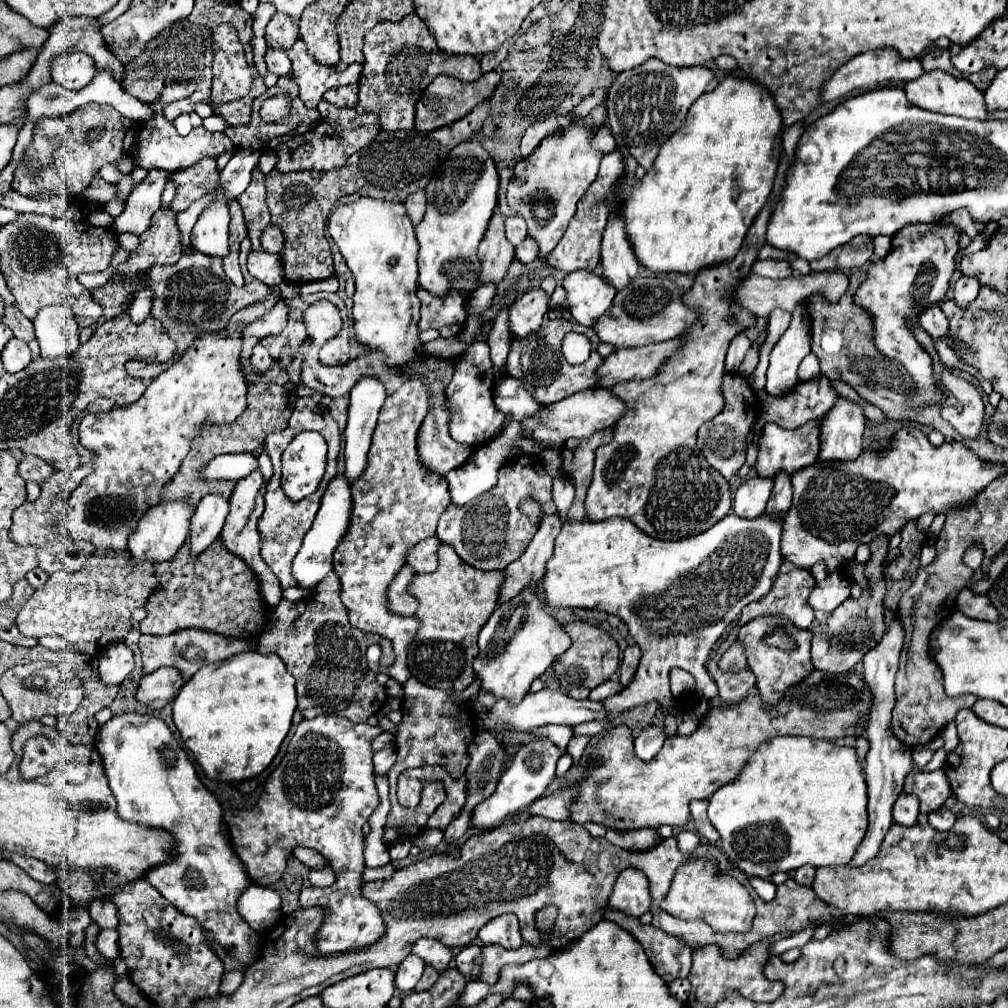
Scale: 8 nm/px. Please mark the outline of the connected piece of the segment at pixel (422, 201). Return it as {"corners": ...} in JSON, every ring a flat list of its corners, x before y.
{"corners":[[426,191,412,193,406,199,406,209,408,209,408,215,410,215,412,223,418,225,422,221,422,217,424,217,424,211,426,211]]}

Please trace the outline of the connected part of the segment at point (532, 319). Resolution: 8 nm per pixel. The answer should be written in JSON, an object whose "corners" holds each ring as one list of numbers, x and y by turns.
{"corners":[[532,287,524,291,510,305,510,331,516,337,526,337,532,331,538,331,544,313,548,311,550,295,542,287]]}

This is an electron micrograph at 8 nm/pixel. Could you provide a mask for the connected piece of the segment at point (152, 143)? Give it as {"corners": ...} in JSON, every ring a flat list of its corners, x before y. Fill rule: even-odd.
{"corners":[[188,83,186,85,172,85,172,87,166,87,158,99,156,105,152,105,152,109,156,111,156,119,148,121,148,123,142,123,138,127,138,133,136,133,136,143,132,147,132,153,138,155,138,163,140,167,144,169,164,169,164,171,180,171,180,169,186,169,186,167,192,167,196,165,200,159,204,157,220,157,222,153,234,149,234,143,230,141,230,137,226,137,224,133,210,133,206,131,204,127,194,127,190,135,182,137,176,133,174,125,164,119,163,106,174,101,179,101,192,95,196,90,194,83]]}

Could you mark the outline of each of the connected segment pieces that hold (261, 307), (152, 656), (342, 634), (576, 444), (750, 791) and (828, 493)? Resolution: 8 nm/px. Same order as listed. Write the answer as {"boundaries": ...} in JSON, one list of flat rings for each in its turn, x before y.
{"boundaries":[[[272,287,272,295,274,295,274,299,266,299,266,303,254,303,254,307,246,307,246,309,238,311,238,313,230,319,226,331,234,331,238,325,240,325,240,327,242,327,242,325,248,327,250,323,258,321,258,319,260,319,266,311,270,311,270,307,274,307,274,303,280,299,280,293,278,293,276,287]],[[182,629,182,631,176,631,174,635,164,635,164,637,154,637,154,635,140,637,144,673,152,673,164,665,170,665,170,667,176,667,186,681,204,665,218,663,230,655,236,655,242,651,254,651,254,649,256,649,256,643,252,645,252,643,242,643,242,639,226,639,224,635,214,635,212,631,202,631,202,629]],[[334,571,318,583,312,599,298,603,282,599,274,613,276,621,262,633,258,653,274,653,288,665,288,671,296,679,298,711,304,719,332,713,342,715,352,723,362,723,384,707,388,695,366,663,366,649,368,645,378,643,386,649,384,655,392,655,390,641,350,625,348,613,340,601,340,579]],[[612,429,598,431,592,437,586,439,568,439,562,447,562,467,570,473,572,483,576,487,576,499,574,505,568,511,568,519,582,521,584,519,584,497,588,491,588,485,592,481,594,471,594,451,600,445,606,445,612,441]],[[774,737,766,743,762,743,762,747,758,747,754,759,750,759,750,763,746,763,746,767,742,769,742,775,738,775,738,779,734,783,728,783,724,787,720,787,712,797,710,797,710,805,708,805,708,819,714,825,714,829,720,833,720,845,722,845,722,853,728,857,730,863,736,863,740,867,742,873,746,873,748,877,762,877,762,879,770,879,774,873,784,871,796,871,802,865,814,865,814,867,822,867,822,865,846,865,858,845,862,843,866,829,868,829,868,813,866,813,866,783,864,783,864,771,862,765,856,759,856,751,854,747,840,747,834,745,830,741,822,741,822,739,814,739,814,737]],[[902,427,888,449,864,449,854,461,816,461,794,471,794,501,784,515,782,555,798,567,824,561,832,573,838,573,860,543,872,543,880,535,892,537,906,521,926,511,942,513,952,505,968,503,1004,471,1006,467,978,459,962,443,934,447,920,429]]]}

